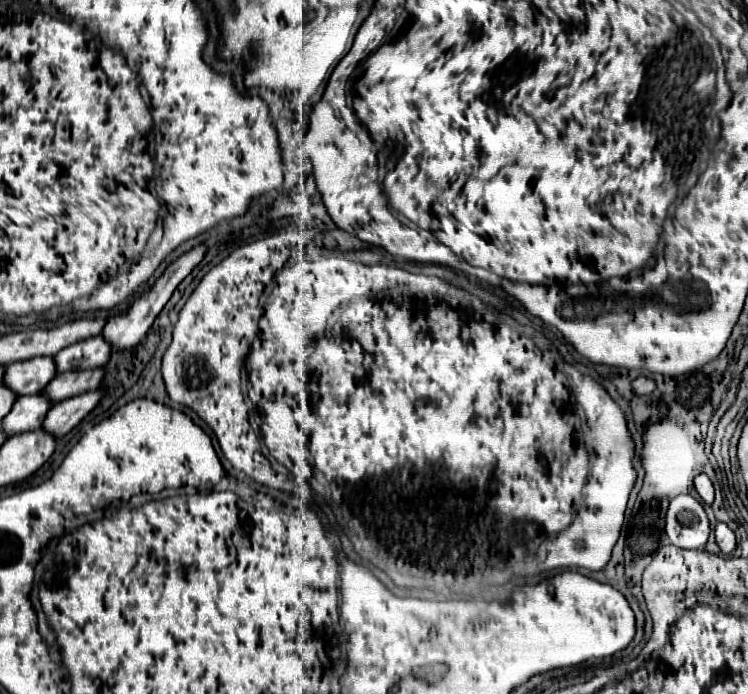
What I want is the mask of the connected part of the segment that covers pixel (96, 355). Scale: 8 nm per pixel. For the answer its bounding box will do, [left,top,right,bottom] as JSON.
[54,336,110,372]

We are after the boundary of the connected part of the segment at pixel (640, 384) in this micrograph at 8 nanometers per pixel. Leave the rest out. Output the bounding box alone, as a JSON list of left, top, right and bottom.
[632,376,656,396]

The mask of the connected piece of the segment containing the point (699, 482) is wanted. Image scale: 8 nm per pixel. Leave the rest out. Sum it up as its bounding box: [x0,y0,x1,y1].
[694,474,714,504]

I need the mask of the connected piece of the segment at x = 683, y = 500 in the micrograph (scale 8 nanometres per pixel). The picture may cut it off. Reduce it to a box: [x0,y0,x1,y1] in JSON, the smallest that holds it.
[664,494,710,550]

